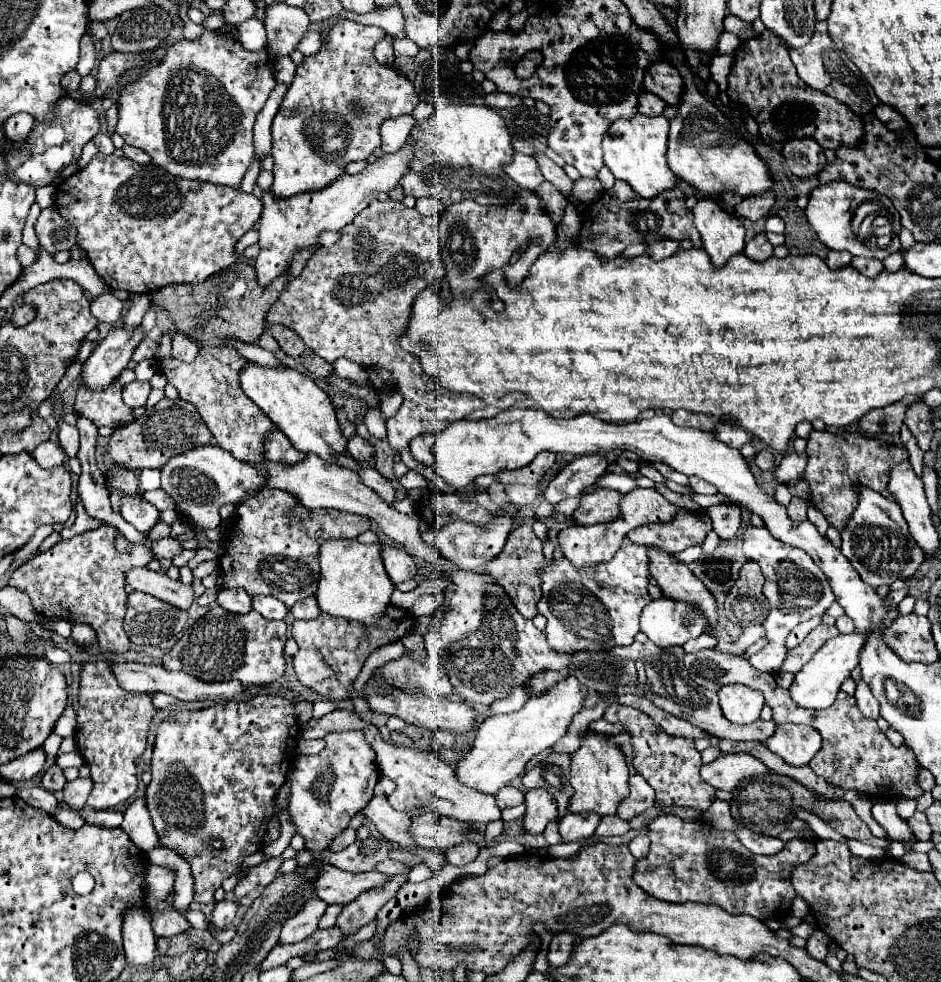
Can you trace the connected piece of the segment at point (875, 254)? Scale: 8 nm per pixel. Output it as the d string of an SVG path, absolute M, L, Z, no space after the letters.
M834 181L834 183L828 183L828 185L820 185L810 193L810 201L808 201L808 207L806 207L804 213L808 217L808 223L816 231L818 239L828 249L850 251L850 255L856 255L856 257L870 257L870 259L884 261L890 253L900 251L898 233L900 233L902 225L900 225L900 217L894 211L892 203L884 197L884 225L878 227L878 219L876 219L876 227L874 227L874 221L872 221L870 231L860 231L860 229L852 227L852 219L854 219L856 209L866 201L878 201L878 199L882 199L882 197L874 191L852 187L846 181Z

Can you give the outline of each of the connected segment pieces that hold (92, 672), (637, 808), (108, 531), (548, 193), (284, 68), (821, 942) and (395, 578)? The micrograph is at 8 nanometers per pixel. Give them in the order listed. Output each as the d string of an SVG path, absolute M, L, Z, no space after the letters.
M94 661L82 665L80 679L80 709L78 709L78 731L76 743L84 761L92 771L94 787L88 795L92 809L116 807L136 793L136 757L146 749L146 733L152 723L154 705L148 693L130 693L116 685L110 673L108 661Z
M634 773L628 777L628 785L630 785L630 795L618 805L618 811L616 811L616 815L622 821L630 821L634 815L654 805L654 789L644 781L644 777Z
M100 525L98 529L76 535L70 541L58 541L50 551L34 555L30 561L20 565L10 585L22 589L32 599L34 609L46 617L62 617L76 623L88 623L98 635L98 643L86 647L88 653L108 651L126 653L128 635L124 635L126 615L126 591L124 573L134 565L148 565L154 559L150 545L132 545L130 551L116 551L116 535L120 531L112 525Z
M548 181L544 185L540 185L540 189L536 189L536 193L542 199L544 207L548 209L548 215L554 219L554 223L560 223L564 209L568 205L568 199L564 197L564 193L558 193L554 185L548 185Z
M290 55L276 59L276 81L288 85L294 79L294 73L296 73L296 65Z
M820 929L808 939L808 945L806 945L806 951L818 959L818 961L824 961L826 955L828 955L828 935L822 933Z
M384 545L382 559L384 559L386 573L388 573L388 577L392 579L394 585L412 579L412 577L416 575L416 571L418 571L416 561L414 561L406 551L402 551L402 549L396 549L396 547L388 547L388 545Z

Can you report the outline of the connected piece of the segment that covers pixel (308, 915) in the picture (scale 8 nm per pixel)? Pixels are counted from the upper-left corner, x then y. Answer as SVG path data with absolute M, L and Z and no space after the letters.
M314 897L312 901L304 903L304 909L296 913L296 917L290 917L280 933L280 943L298 943L306 937L310 937L318 929L318 921L326 911L326 903Z

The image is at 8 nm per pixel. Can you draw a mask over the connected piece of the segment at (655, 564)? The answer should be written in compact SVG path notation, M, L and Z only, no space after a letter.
M646 547L650 559L650 575L660 585L662 593L676 601L690 601L698 605L708 619L708 627L716 623L716 601L704 589L704 583L680 561L676 561L670 553L664 553L656 547Z

